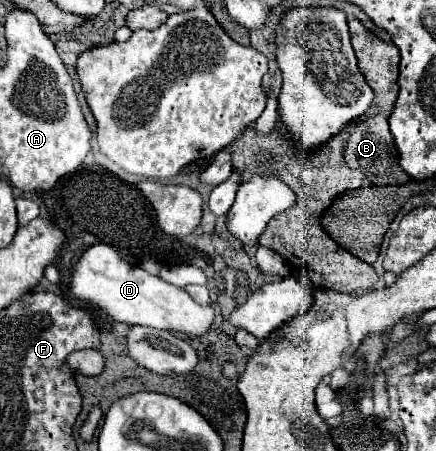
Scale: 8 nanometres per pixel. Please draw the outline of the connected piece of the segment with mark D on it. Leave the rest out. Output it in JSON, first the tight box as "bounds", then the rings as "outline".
{"bounds":[66,244,214,336],"outline":[[[94,244],[80,254],[70,272],[66,296],[102,310],[114,322],[176,330],[194,336],[208,332],[214,320],[214,310],[210,306],[198,306],[184,288],[176,288],[158,276],[148,274],[140,266],[132,266],[108,244]]]}

